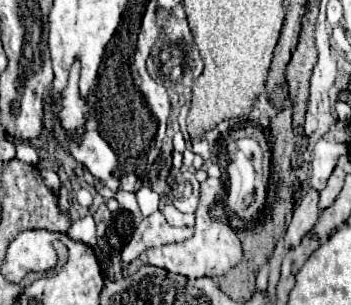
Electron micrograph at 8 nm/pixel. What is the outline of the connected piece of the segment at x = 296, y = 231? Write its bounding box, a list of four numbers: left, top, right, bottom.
[285,189,319,249]

